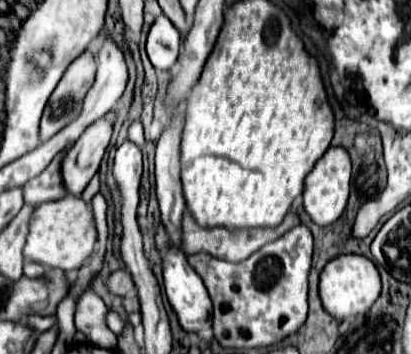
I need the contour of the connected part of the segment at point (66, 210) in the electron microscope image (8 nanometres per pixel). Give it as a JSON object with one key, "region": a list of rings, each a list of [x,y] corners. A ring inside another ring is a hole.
{"region":[[[65,195],[63,199],[41,203],[33,211],[29,221],[29,233],[23,247],[23,261],[55,267],[61,271],[79,269],[93,253],[93,245],[97,241],[97,231],[91,227],[91,219],[91,207],[75,195]]]}

